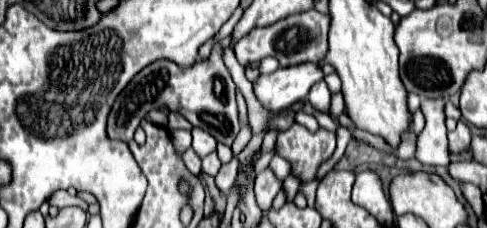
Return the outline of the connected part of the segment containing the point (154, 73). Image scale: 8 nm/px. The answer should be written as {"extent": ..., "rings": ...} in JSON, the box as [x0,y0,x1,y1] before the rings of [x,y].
{"extent":[108,44,240,144],"rings":[[[220,44],[212,48],[212,54],[204,62],[192,66],[178,66],[170,60],[156,60],[146,66],[118,96],[110,116],[108,116],[108,136],[116,140],[130,142],[140,120],[158,106],[166,104],[172,112],[184,114],[184,118],[206,132],[210,132],[218,142],[232,144],[240,130],[238,110],[236,110],[236,84],[232,82],[222,58]]]}

